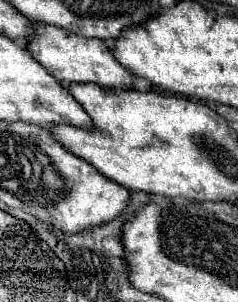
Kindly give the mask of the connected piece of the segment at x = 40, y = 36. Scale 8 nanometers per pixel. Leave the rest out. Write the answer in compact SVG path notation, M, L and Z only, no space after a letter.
M34 23L36 35L28 43L28 51L50 71L50 75L58 77L58 81L72 85L72 83L96 83L102 87L116 87L116 89L132 89L134 87L134 77L128 69L114 59L114 53L110 45L102 39L86 39L82 35L74 35L72 31L44 25L44 23Z

